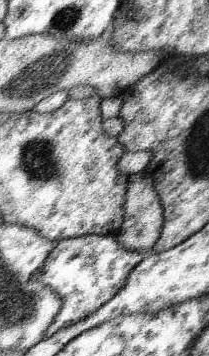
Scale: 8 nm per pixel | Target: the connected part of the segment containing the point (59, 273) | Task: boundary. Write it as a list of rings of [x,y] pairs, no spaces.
[[[86,234],[56,241],[56,246],[44,262],[40,284],[46,284],[60,298],[60,308],[52,318],[52,324],[44,330],[42,339],[50,338],[60,328],[70,326],[84,316],[90,316],[96,308],[108,302],[108,298],[122,288],[130,268],[134,268],[145,254],[128,252],[116,242],[114,235]]]

